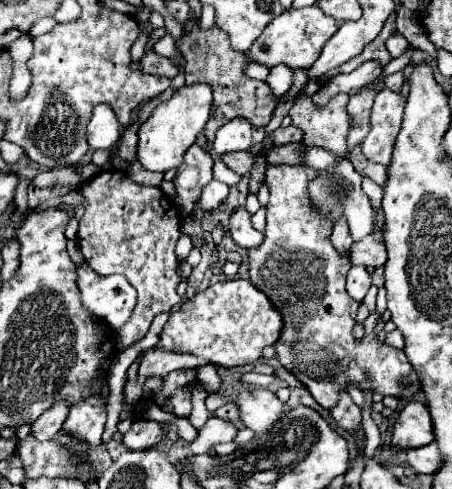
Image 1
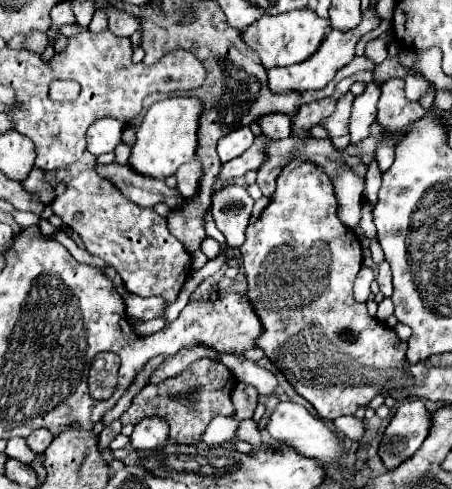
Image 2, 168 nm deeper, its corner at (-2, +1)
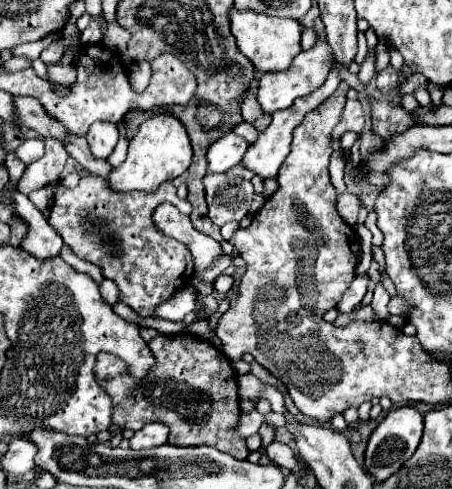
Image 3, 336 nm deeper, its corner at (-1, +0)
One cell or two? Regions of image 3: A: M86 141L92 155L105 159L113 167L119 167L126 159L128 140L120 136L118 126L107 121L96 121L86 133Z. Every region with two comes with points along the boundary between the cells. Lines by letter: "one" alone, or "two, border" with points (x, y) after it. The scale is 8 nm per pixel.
A: two, border (120, 136), (114, 148), (106, 159)

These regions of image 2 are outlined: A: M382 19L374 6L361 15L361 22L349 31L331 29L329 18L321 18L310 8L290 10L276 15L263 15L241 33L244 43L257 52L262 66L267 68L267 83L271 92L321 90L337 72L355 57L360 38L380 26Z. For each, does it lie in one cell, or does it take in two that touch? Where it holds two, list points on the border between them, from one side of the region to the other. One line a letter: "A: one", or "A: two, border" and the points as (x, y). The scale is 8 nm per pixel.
A: two, border (331, 29), (321, 40), (321, 44), (304, 61), (284, 66), (273, 66), (267, 69)

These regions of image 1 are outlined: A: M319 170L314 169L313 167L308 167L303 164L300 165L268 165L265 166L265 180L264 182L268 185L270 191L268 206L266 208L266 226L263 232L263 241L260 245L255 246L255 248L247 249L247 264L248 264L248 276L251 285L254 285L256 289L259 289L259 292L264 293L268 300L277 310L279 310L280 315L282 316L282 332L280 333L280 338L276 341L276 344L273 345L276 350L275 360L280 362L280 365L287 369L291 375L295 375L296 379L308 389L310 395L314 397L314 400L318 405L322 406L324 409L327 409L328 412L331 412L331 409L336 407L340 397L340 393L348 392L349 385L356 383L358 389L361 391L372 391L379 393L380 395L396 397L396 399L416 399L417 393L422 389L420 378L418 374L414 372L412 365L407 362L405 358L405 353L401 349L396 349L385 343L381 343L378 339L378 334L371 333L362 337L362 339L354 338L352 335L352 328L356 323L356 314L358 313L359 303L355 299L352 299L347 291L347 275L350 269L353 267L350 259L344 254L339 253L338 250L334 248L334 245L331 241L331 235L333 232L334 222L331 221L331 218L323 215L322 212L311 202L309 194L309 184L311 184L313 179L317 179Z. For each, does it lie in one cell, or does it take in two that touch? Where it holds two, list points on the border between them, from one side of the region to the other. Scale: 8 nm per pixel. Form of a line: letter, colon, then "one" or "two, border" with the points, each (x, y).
A: one

